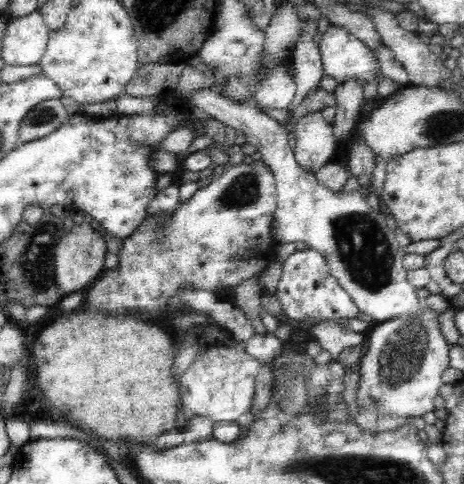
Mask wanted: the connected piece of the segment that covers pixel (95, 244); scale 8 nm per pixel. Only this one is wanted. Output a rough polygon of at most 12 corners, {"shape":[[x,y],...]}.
{"shape":[[84,221],[54,251],[65,296],[103,273],[105,233]]}

